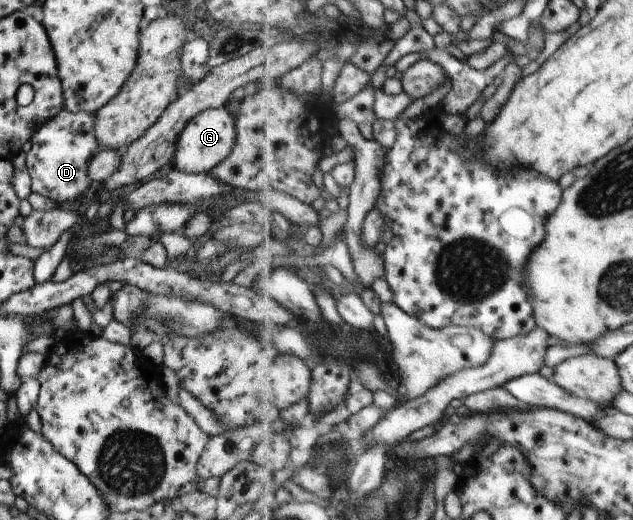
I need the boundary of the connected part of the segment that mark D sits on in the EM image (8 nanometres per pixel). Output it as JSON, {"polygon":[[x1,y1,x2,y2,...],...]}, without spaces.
{"polygon":[[64,106,52,117,40,123,30,135,30,150,25,155,25,170,29,174,31,192,46,196,59,205,82,196,91,185,87,175,88,161,100,150,93,133,94,114,80,109,71,113]]}

